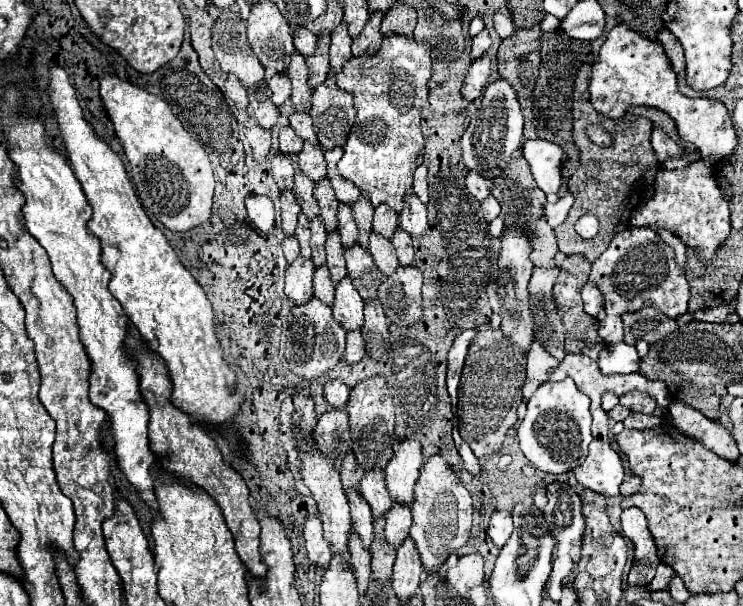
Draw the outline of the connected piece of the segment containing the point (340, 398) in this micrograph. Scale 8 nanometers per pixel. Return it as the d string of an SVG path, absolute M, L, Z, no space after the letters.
M329 380L325 384L325 398L329 408L345 408L349 400L349 388L341 380Z

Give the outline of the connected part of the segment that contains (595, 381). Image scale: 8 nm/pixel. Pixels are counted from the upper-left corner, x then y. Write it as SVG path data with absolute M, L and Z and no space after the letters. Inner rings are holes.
M569 354L549 376L549 380L555 380L555 374L571 374L577 388L591 398L591 414L595 414L595 418L601 418L601 396L603 392L609 392L609 384L615 382L615 376L605 378L599 374L597 362L585 354Z

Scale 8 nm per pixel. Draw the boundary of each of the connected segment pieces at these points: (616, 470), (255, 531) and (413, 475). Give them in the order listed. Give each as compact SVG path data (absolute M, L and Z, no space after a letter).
M601 418L601 422L597 422L599 420L595 420L595 424L591 426L593 442L589 444L589 456L573 472L581 486L605 496L619 496L619 486L625 476L623 464L619 454L611 448L607 436L607 420Z
M149 352L147 356L141 356L137 360L137 376L139 376L139 390L143 394L145 404L149 406L149 414L151 414L151 418L149 418L151 450L163 458L163 466L169 472L201 486L215 498L215 502L221 506L221 510L225 514L225 522L227 522L229 530L233 532L235 550L237 550L239 558L243 560L243 564L247 566L247 570L253 576L263 576L265 564L261 562L261 556L259 556L261 528L259 528L259 522L249 504L249 488L247 488L245 480L241 478L241 474L237 470L233 470L229 464L223 462L223 456L221 456L215 440L209 436L209 432L201 424L193 422L187 412L183 412L181 408L177 408L171 402L173 382L171 382L171 376L167 374L165 362L157 354Z
M407 438L397 446L395 456L385 468L385 482L395 504L413 504L415 482L423 466L421 444L417 438Z

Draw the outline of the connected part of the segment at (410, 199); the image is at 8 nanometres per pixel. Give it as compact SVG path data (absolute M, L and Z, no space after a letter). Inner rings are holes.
M407 192L407 200L405 200L405 208L399 214L399 226L409 234L409 236L417 236L421 238L425 234L425 230L429 228L427 224L427 208L425 204L415 196L415 192Z

